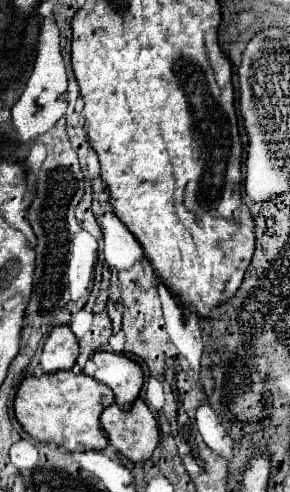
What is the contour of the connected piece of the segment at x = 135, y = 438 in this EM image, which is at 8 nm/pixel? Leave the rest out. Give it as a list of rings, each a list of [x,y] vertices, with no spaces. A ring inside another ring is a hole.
[[[140,398],[132,404],[132,408],[128,412],[122,412],[116,404],[108,406],[100,416],[100,428],[106,432],[106,438],[108,438],[110,446],[114,446],[122,456],[126,456],[132,462],[148,460],[152,456],[158,440],[160,440],[158,422],[156,422],[152,412],[148,410],[148,406]]]

